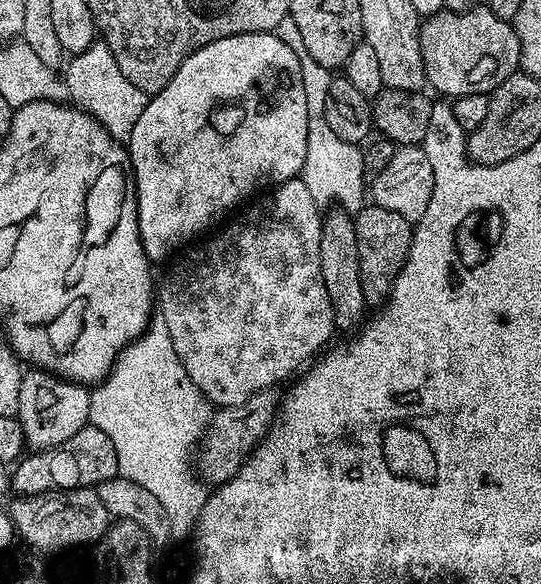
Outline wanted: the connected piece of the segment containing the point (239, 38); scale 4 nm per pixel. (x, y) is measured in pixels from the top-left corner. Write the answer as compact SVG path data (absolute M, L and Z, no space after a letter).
M262 31L252 35L234 35L225 37L221 41L213 41L194 51L177 69L177 73L173 73L170 77L169 85L165 85L165 89L161 89L148 98L141 117L137 117L137 125L133 125L133 133L129 140L130 174L135 181L135 195L139 198L139 232L147 258L152 261L167 259L182 243L195 238L198 240L200 238L198 235L202 231L210 232L218 228L228 218L226 215L238 203L246 204L248 202L246 199L259 186L271 189L280 183L296 178L305 165L307 138L309 137L309 121L305 109L305 85L301 81L301 61L297 61L297 53L293 53L293 49L289 49L289 45L285 45L285 41L281 41L278 34Z

